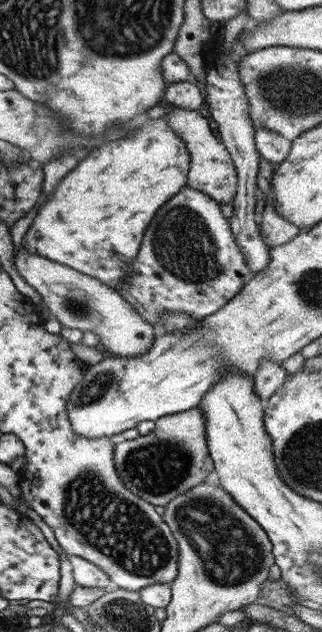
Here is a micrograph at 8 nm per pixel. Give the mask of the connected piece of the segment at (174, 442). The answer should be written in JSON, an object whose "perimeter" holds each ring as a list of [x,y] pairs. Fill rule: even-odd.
{"perimeter":[[[194,407],[178,414],[159,417],[150,433],[114,444],[113,462],[127,490],[153,506],[165,506],[176,494],[197,486],[213,470],[202,414]]]}

